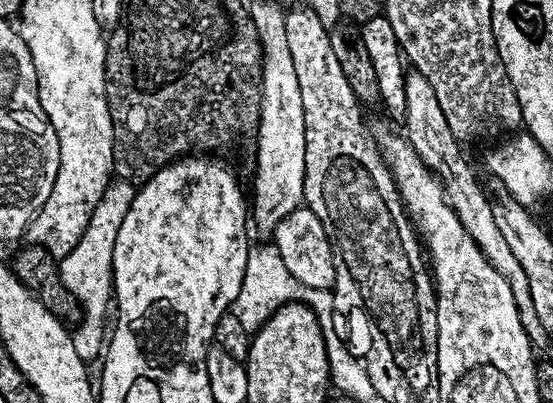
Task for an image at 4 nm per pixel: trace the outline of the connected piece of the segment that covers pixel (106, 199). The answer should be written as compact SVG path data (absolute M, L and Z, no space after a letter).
M123 181L109 182L104 189L104 196L98 201L90 221L86 225L86 233L74 245L69 255L64 255L58 260L60 284L71 293L76 301L77 308L84 311L84 324L80 332L76 331L72 339L75 352L84 363L91 364L92 359L99 360L106 347L106 335L100 332L104 323L104 314L114 299L114 280L112 277L112 262L114 261L114 241L118 241L118 229L122 226L123 219L132 204L134 194L133 184Z

